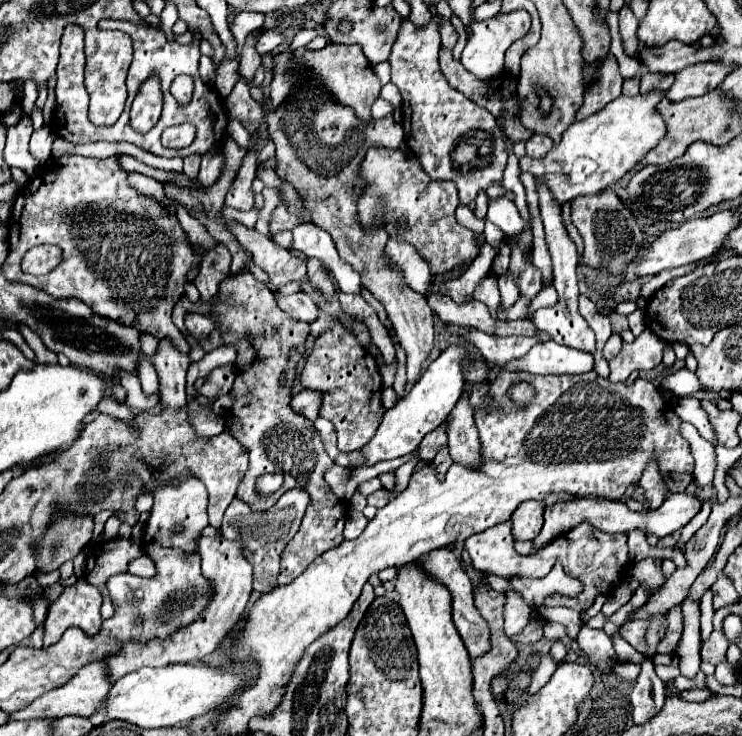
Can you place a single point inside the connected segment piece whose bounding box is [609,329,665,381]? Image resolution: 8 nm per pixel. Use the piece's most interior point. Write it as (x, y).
(645, 352)

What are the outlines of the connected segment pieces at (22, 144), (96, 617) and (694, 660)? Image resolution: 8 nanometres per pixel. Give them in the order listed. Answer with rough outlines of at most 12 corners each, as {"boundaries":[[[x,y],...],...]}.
{"boundaries":[[[30,117],[7,129],[4,159],[35,177],[41,163],[29,152]],[[83,577],[63,589],[45,619],[43,647],[69,627],[95,635],[101,593]],[[683,599],[679,671],[695,679],[701,671],[699,599]]]}

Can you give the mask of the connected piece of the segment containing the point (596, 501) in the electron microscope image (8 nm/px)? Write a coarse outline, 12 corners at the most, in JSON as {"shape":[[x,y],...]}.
{"shape":[[669,493],[661,507],[573,495],[545,507],[535,545],[583,521],[605,533],[667,537],[701,509],[699,497]]}

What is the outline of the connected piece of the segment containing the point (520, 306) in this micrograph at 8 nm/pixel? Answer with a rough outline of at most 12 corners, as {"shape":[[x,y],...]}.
{"shape":[[529,299],[519,301],[509,311],[499,307],[499,319],[529,317]]}

